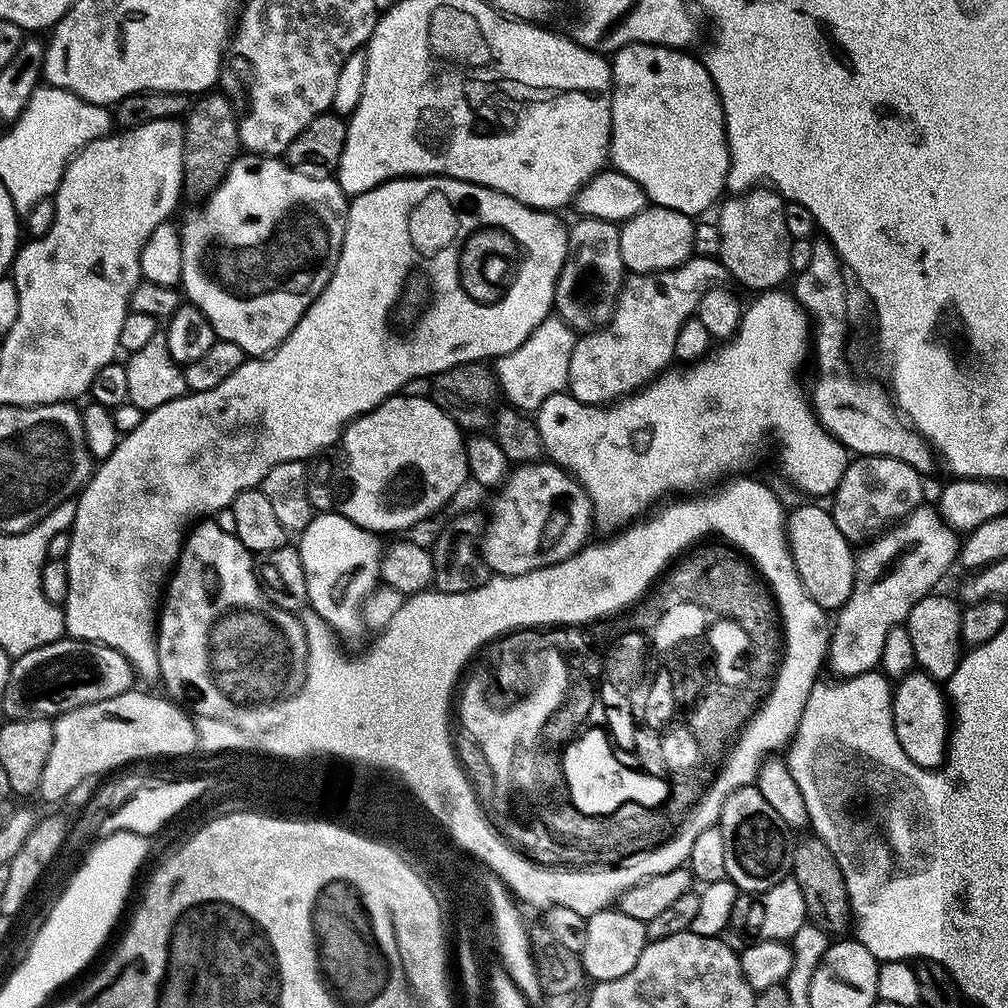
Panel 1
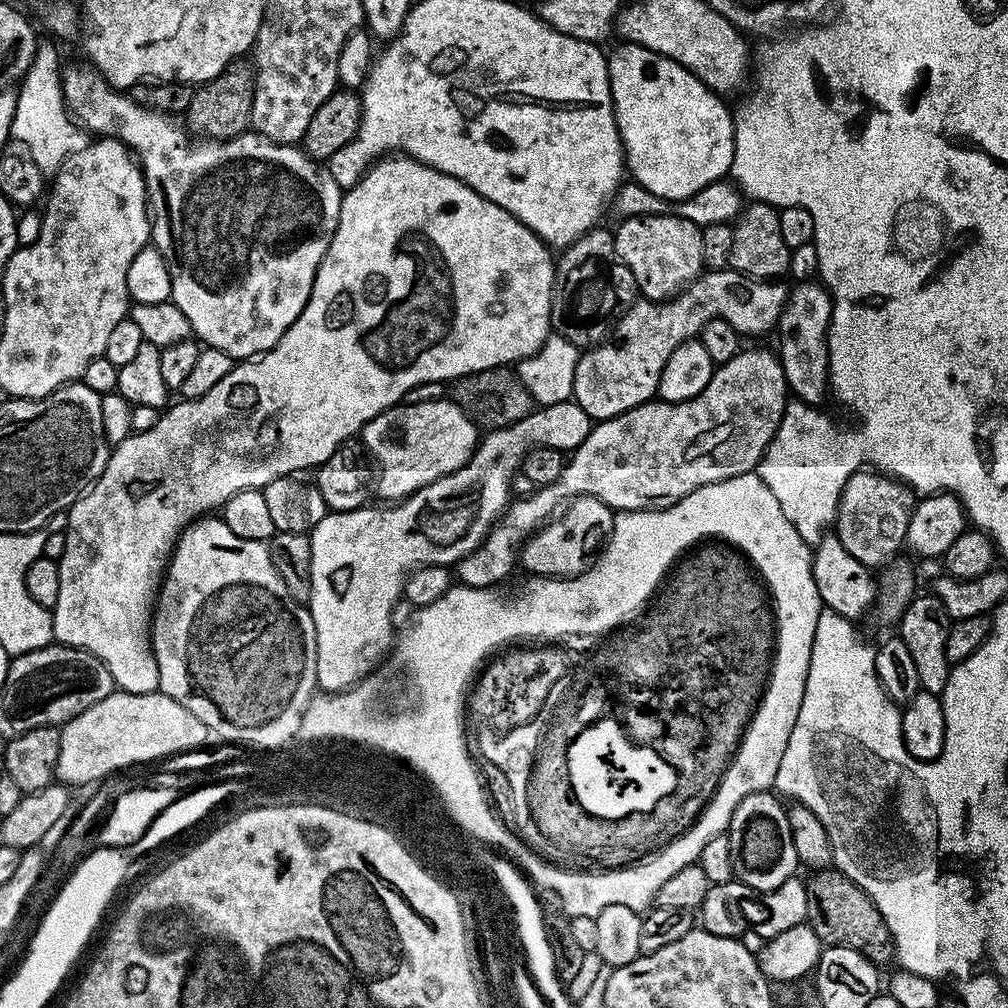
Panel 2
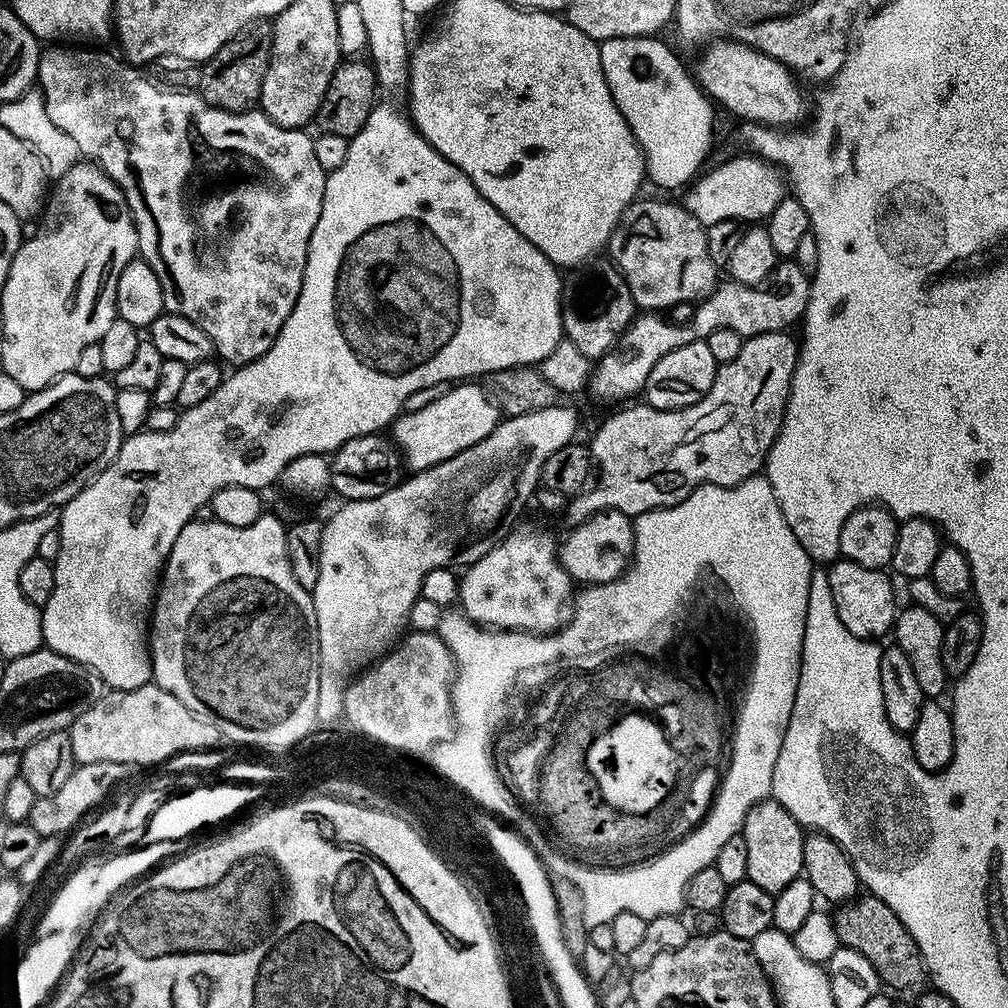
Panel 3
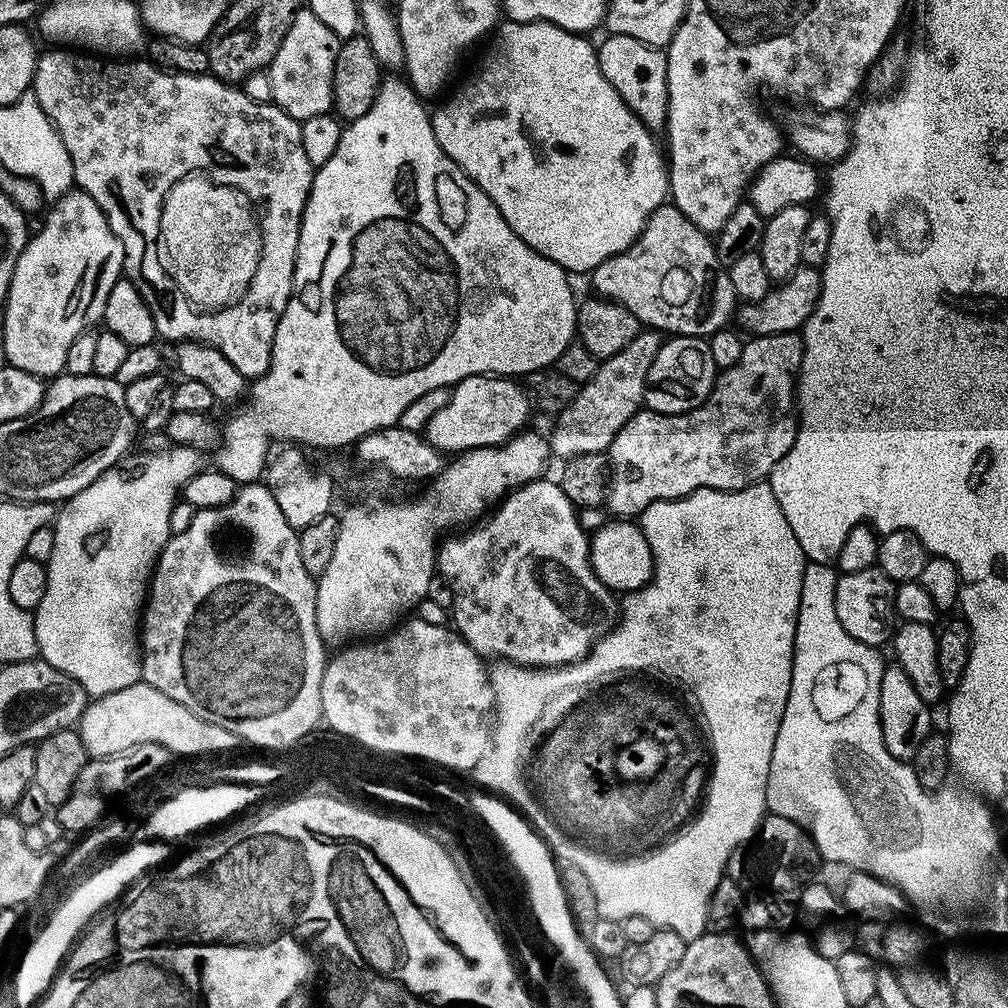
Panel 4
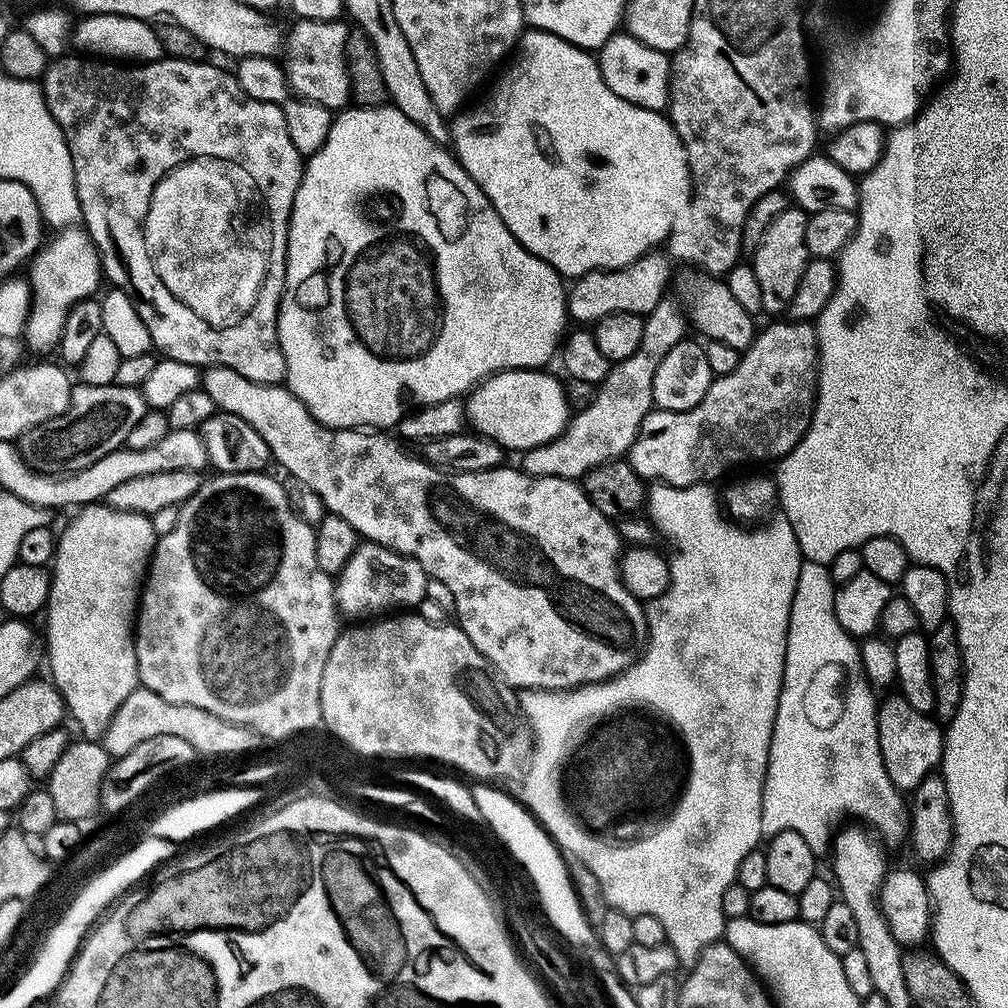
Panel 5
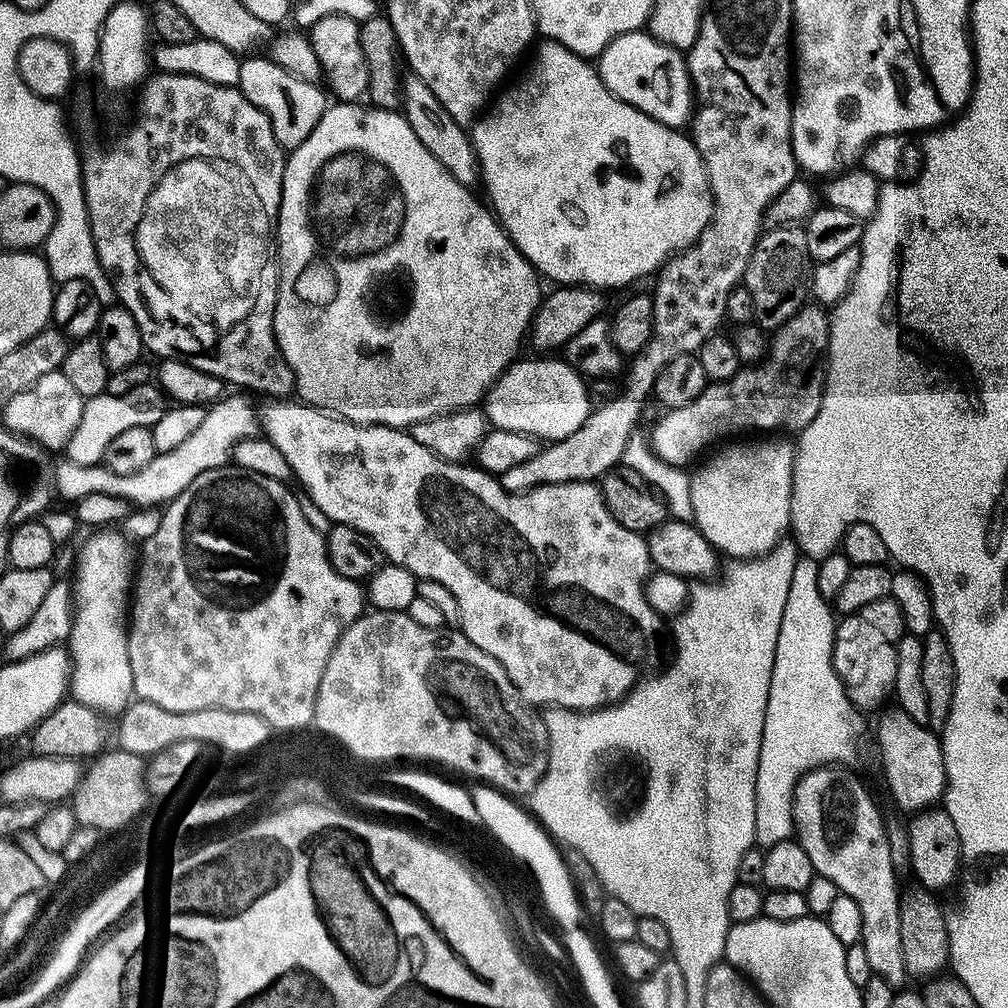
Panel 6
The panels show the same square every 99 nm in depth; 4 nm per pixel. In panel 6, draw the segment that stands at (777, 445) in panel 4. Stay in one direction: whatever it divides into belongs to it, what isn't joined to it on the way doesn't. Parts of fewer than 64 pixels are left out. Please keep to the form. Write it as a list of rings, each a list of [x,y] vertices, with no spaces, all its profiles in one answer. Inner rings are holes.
[[[802,307],[784,325],[775,329],[768,355],[761,363],[741,367],[739,374],[732,380],[709,383],[704,393],[686,406],[667,409],[663,413],[665,416],[653,426],[652,434],[650,433],[651,448],[656,456],[662,462],[670,463],[676,468],[684,468],[691,460],[699,461],[708,452],[706,450],[711,444],[719,445],[723,436],[736,438],[739,437],[736,436],[739,432],[772,432],[775,428],[781,428],[784,431],[781,433],[784,434],[798,434],[803,428],[810,426],[810,422],[814,422],[814,414],[818,414],[818,406],[822,406],[829,323],[829,313],[823,307]]]

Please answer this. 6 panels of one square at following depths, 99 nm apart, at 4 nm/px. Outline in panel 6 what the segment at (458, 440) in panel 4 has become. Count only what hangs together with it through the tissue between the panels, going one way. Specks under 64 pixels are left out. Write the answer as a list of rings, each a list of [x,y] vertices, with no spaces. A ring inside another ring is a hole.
[[[540,358],[544,360],[523,360],[517,359],[508,365],[499,376],[495,384],[488,389],[486,399],[482,408],[487,413],[487,423],[492,428],[502,430],[514,430],[518,434],[535,436],[541,442],[555,442],[564,440],[574,430],[578,430],[586,422],[590,414],[588,403],[588,384],[585,377],[581,376],[567,359],[548,360],[552,358]]]

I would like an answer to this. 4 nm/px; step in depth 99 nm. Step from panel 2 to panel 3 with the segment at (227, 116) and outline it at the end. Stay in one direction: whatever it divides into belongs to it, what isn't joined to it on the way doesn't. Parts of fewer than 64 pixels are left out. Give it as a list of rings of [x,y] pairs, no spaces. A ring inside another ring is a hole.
[[[253,26],[233,38],[218,54],[203,61],[200,68],[199,93],[206,103],[227,112],[247,112],[260,103],[262,82],[266,78],[272,57],[272,30],[268,26]]]

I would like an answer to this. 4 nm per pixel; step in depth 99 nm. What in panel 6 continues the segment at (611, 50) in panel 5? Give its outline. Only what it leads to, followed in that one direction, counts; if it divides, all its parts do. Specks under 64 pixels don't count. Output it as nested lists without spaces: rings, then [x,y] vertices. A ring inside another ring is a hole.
[[[647,31],[627,32],[611,40],[598,57],[598,71],[619,100],[668,128],[683,129],[694,115],[694,89],[685,53],[656,40]]]

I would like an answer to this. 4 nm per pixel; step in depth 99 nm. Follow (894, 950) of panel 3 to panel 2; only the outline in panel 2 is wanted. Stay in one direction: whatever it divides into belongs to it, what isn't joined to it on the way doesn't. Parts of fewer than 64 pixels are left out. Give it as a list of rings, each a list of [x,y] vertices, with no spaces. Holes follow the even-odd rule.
[[[831,867],[821,868],[813,876],[816,877],[807,881],[809,902],[806,923],[813,928],[821,943],[830,948],[858,950],[858,954],[877,966],[891,965],[894,960],[892,935],[872,899]]]

